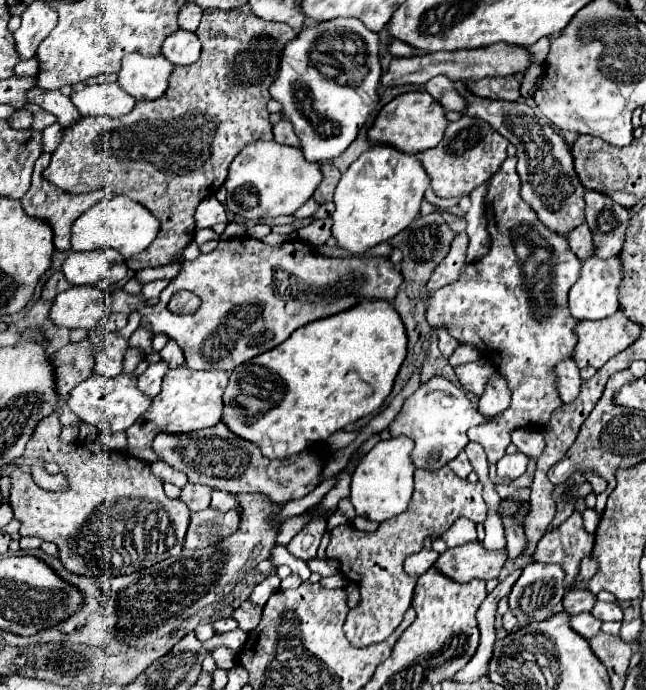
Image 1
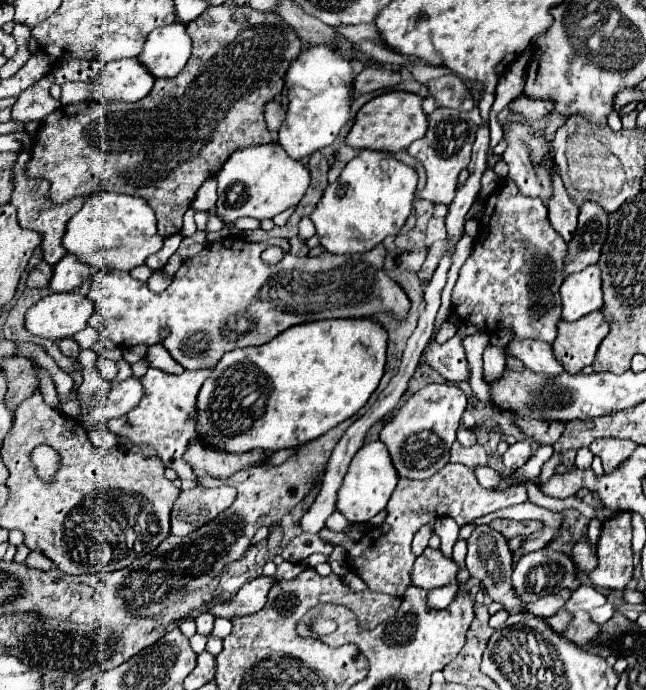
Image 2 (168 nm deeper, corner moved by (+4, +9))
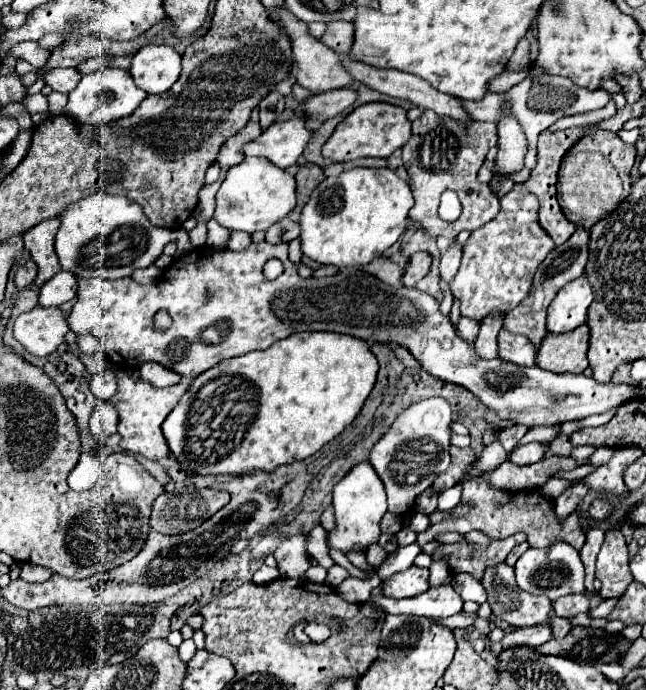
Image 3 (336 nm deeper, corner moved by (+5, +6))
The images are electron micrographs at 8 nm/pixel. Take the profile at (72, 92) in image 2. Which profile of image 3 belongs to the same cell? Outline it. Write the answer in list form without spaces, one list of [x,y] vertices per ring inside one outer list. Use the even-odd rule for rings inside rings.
[[[65,67],[65,69],[51,69],[45,75],[45,83],[53,87],[53,91],[59,93],[69,93],[73,87],[77,87],[81,79],[81,73],[75,67]]]

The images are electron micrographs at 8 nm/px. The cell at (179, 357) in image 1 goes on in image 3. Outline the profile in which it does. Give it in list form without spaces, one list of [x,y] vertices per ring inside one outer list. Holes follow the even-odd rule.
[[[147,361],[141,365],[141,377],[157,387],[167,387],[167,385],[175,385],[181,381],[181,375],[163,367],[161,363],[155,361]]]

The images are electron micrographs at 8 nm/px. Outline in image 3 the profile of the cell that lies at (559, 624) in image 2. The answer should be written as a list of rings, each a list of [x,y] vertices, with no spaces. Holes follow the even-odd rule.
[[[545,623],[545,625],[535,625],[535,627],[521,627],[521,629],[515,629],[511,633],[507,633],[501,641],[503,649],[507,647],[517,647],[517,645],[529,645],[529,647],[539,647],[547,641],[553,639],[553,633],[551,633],[551,625]]]

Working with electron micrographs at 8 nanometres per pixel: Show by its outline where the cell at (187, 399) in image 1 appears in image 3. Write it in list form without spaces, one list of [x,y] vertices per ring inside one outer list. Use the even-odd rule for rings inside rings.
[[[119,373],[119,391],[117,395],[111,397],[111,403],[115,403],[119,411],[119,435],[123,437],[121,441],[123,449],[131,453],[139,453],[151,461],[161,461],[169,457],[171,449],[163,439],[161,423],[171,413],[171,409],[179,403],[179,399],[187,393],[187,387],[189,387],[189,381],[181,381],[177,385],[159,389],[149,381],[143,381],[143,379],[131,381],[125,373]]]

